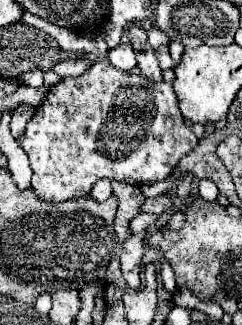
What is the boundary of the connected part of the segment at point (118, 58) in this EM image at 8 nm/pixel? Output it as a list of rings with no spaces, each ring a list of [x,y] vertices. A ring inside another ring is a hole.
[[[123,42],[123,44],[119,44],[117,48],[109,50],[107,58],[109,58],[109,62],[111,62],[115,68],[119,68],[119,70],[131,70],[131,68],[137,66],[137,62],[135,62],[135,52],[131,50],[131,44],[129,44],[129,42]]]

